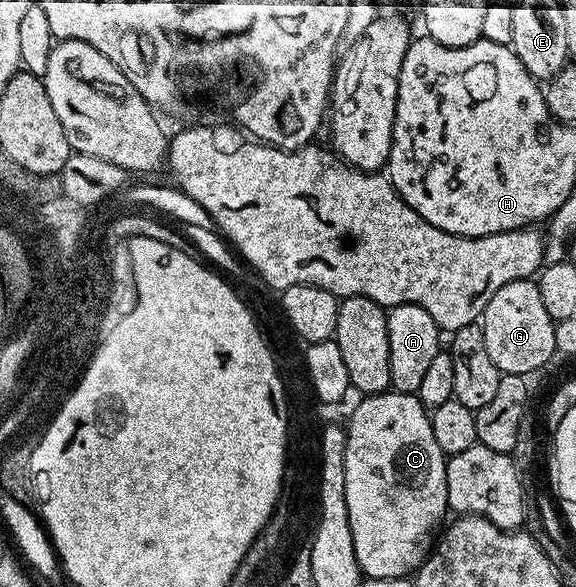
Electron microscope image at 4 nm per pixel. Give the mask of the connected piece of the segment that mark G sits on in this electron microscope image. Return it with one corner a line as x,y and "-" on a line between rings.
534,280
514,281
501,287
501,291
489,299
481,324
489,359
493,359
500,374
531,375
534,369
542,367
543,361
556,356
555,322
549,311
545,311
545,303
541,303
541,291

